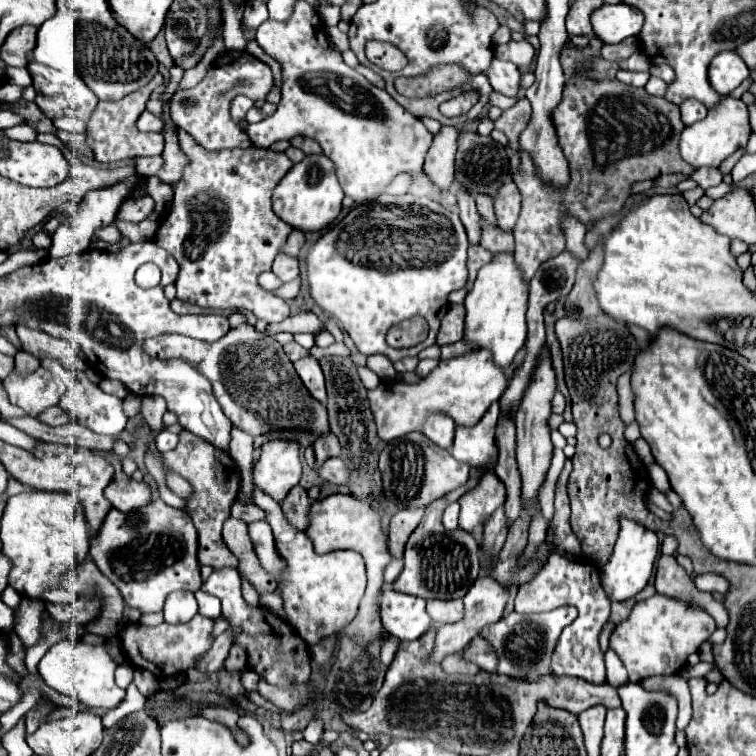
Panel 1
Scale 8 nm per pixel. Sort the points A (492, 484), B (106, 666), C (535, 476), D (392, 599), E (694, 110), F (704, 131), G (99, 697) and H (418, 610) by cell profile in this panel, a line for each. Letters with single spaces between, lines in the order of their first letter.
A
B G
C
D H
E
F

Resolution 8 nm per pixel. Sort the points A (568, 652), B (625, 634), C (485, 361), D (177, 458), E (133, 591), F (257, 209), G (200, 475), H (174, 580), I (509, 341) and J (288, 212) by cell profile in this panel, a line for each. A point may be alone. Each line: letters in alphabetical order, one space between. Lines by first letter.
A
B
C
D G
E H
F
I
J

